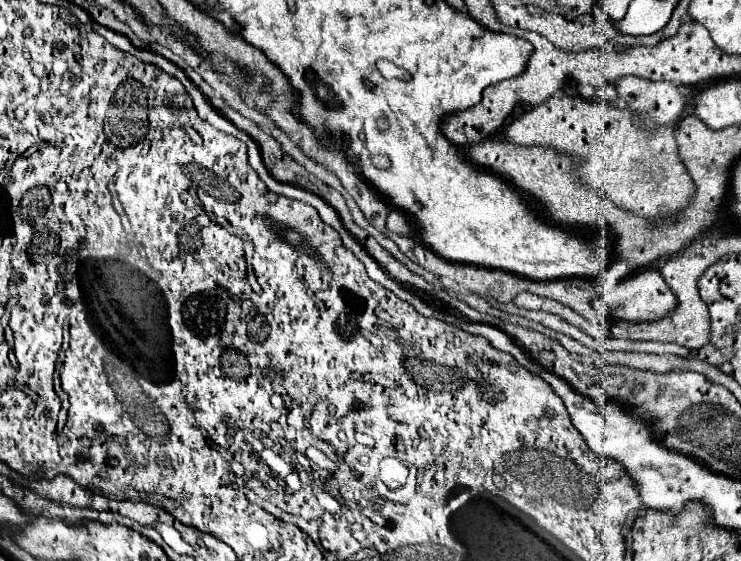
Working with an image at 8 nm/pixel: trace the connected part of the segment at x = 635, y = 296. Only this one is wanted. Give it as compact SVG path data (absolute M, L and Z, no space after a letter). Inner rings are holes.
M645 269L645 271L639 271L639 273L635 273L635 275L629 275L627 279L619 281L619 283L613 285L611 289L603 291L603 293L593 301L593 307L595 307L601 315L605 315L605 317L641 323L641 321L657 321L657 319L663 319L665 315L669 315L671 311L675 311L675 307L677 307L677 297L675 297L673 291L665 285L665 281L661 279L659 271Z

